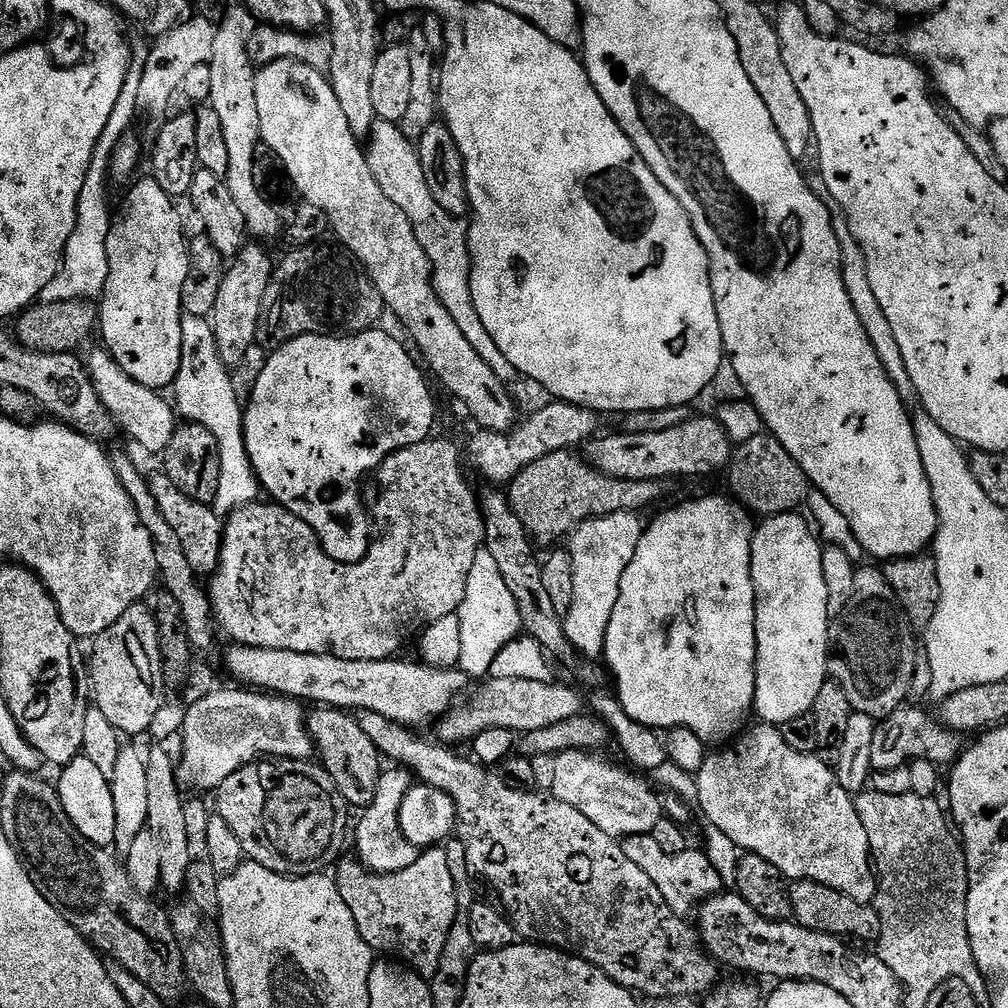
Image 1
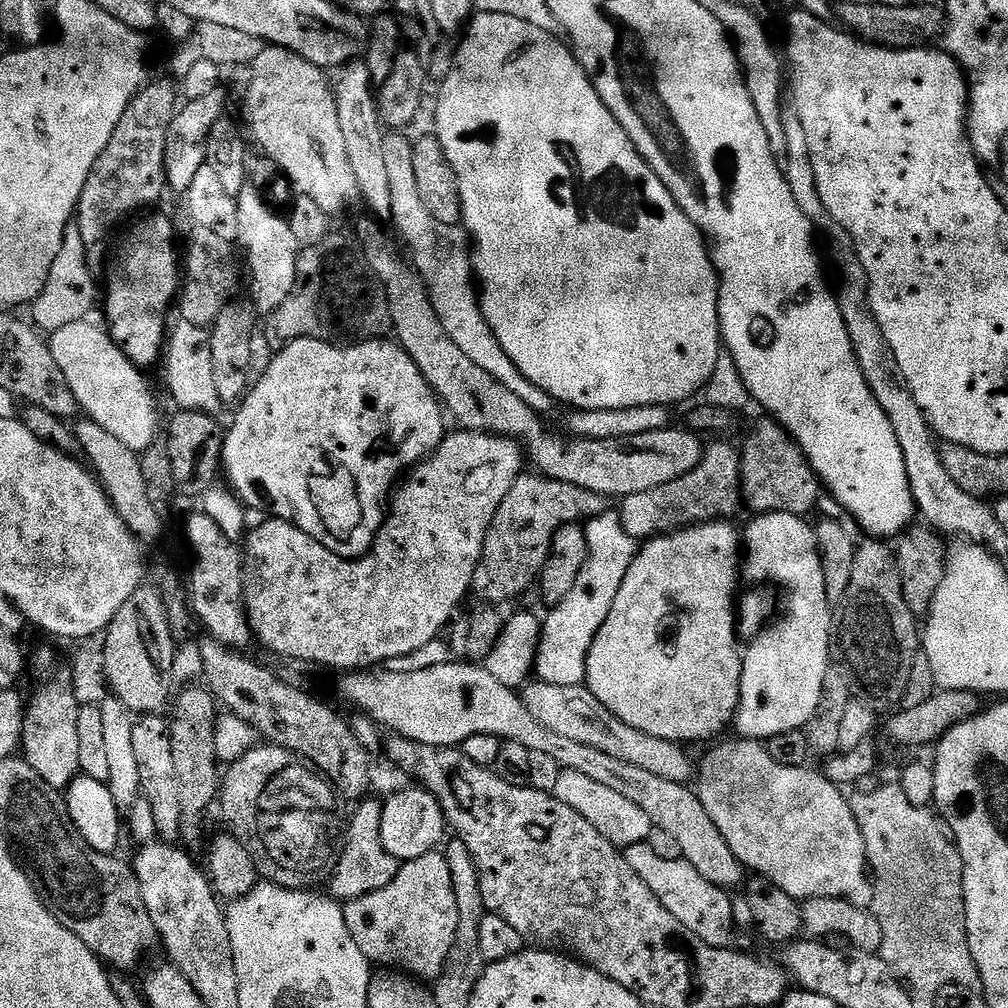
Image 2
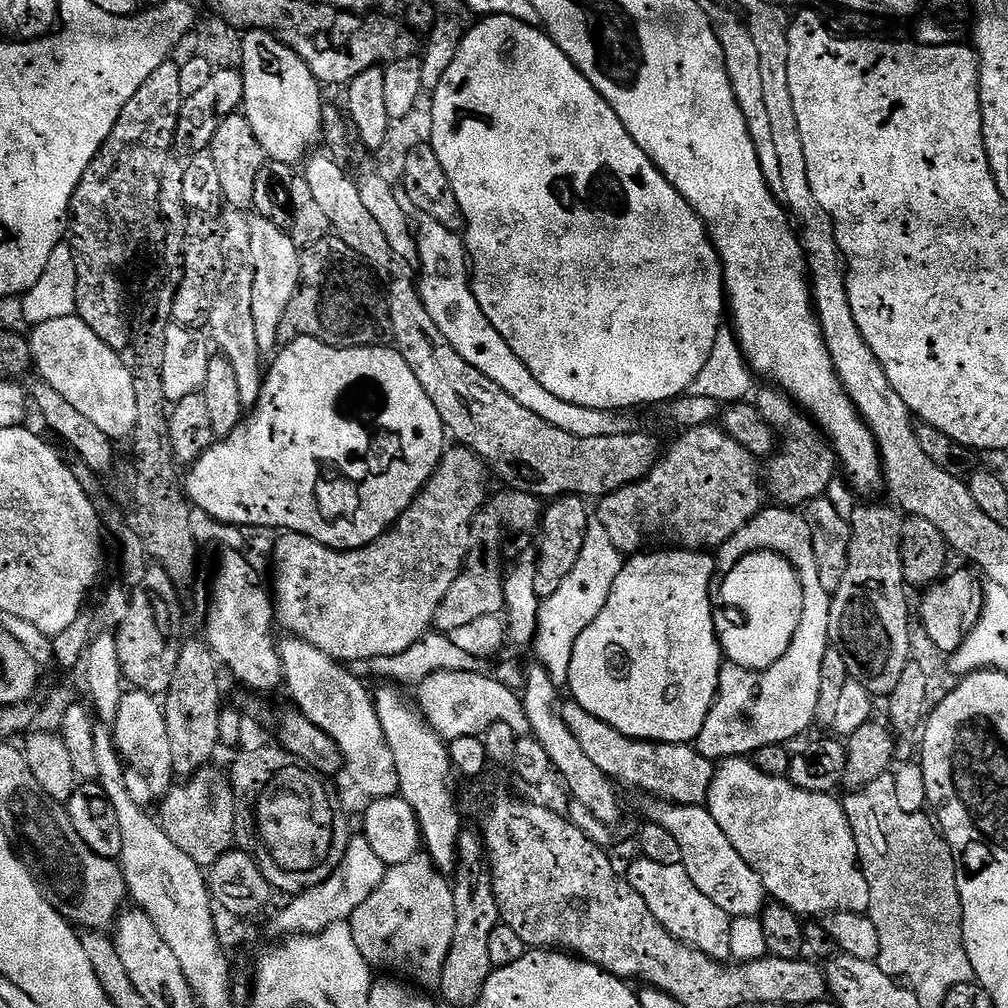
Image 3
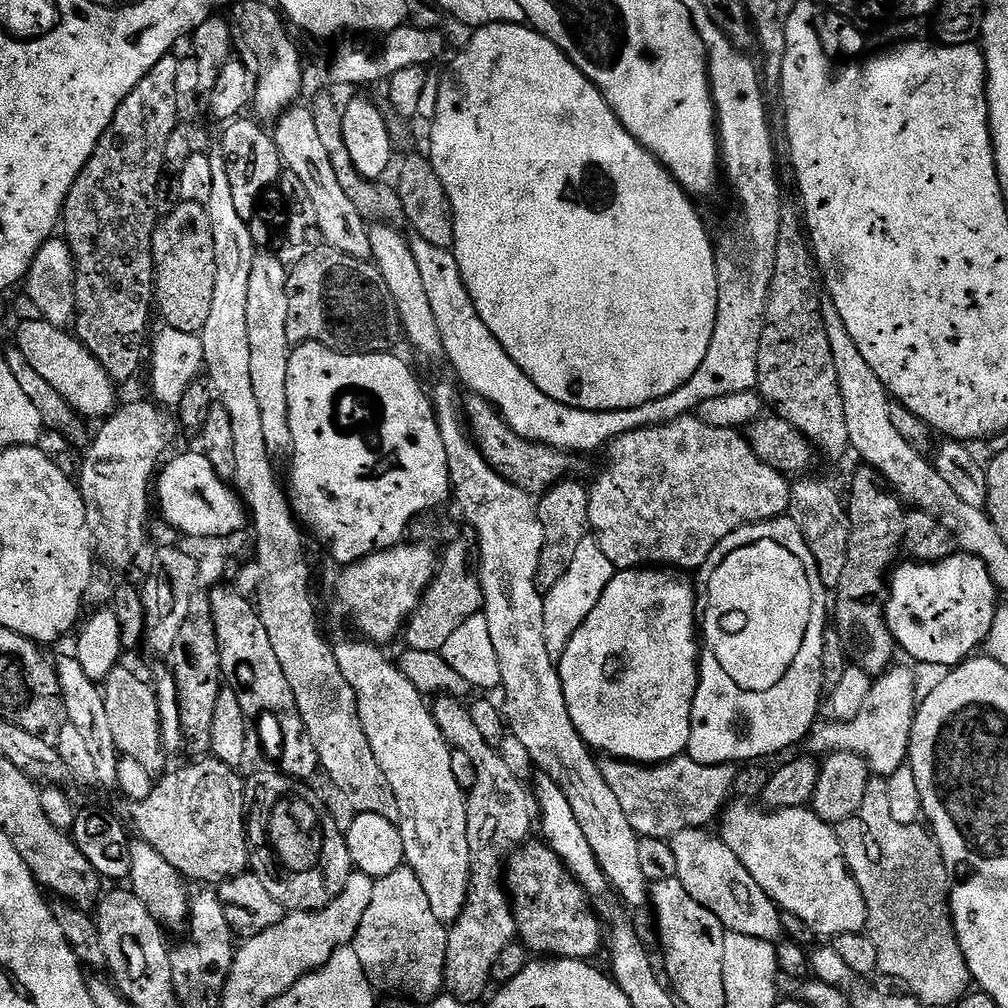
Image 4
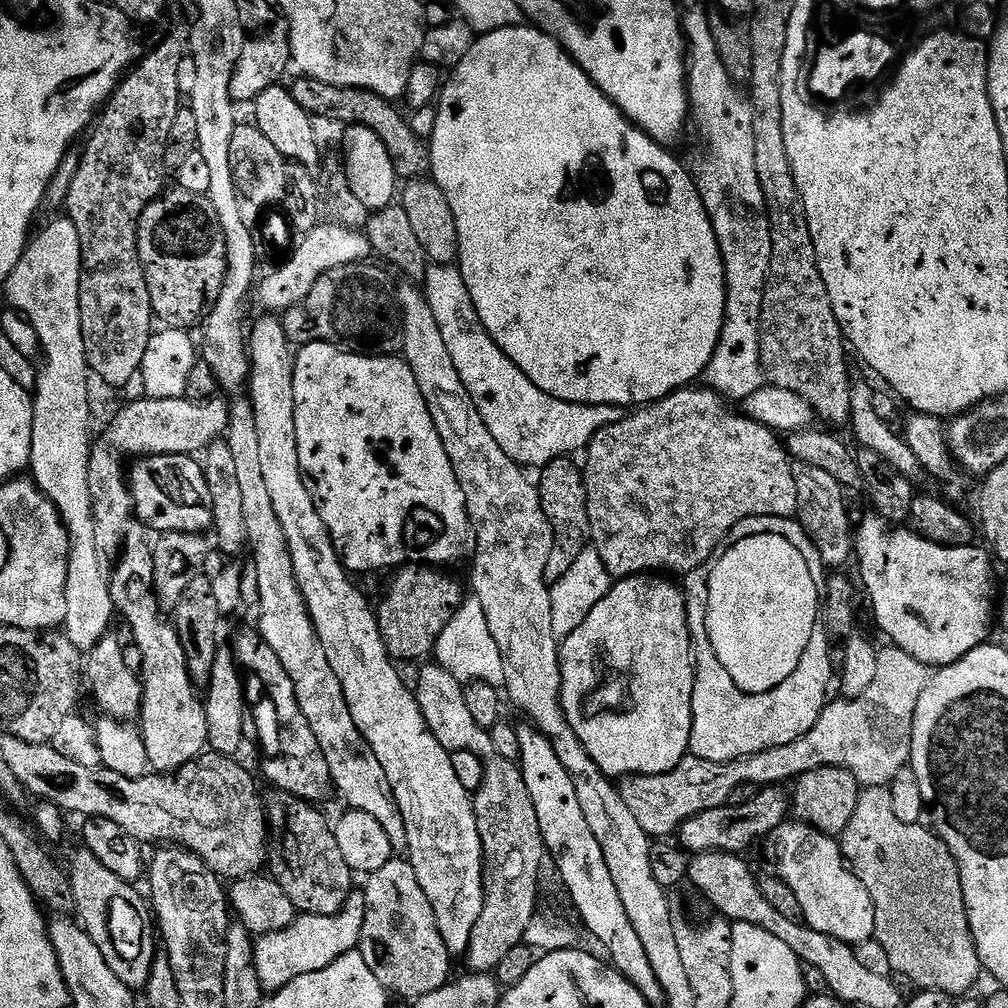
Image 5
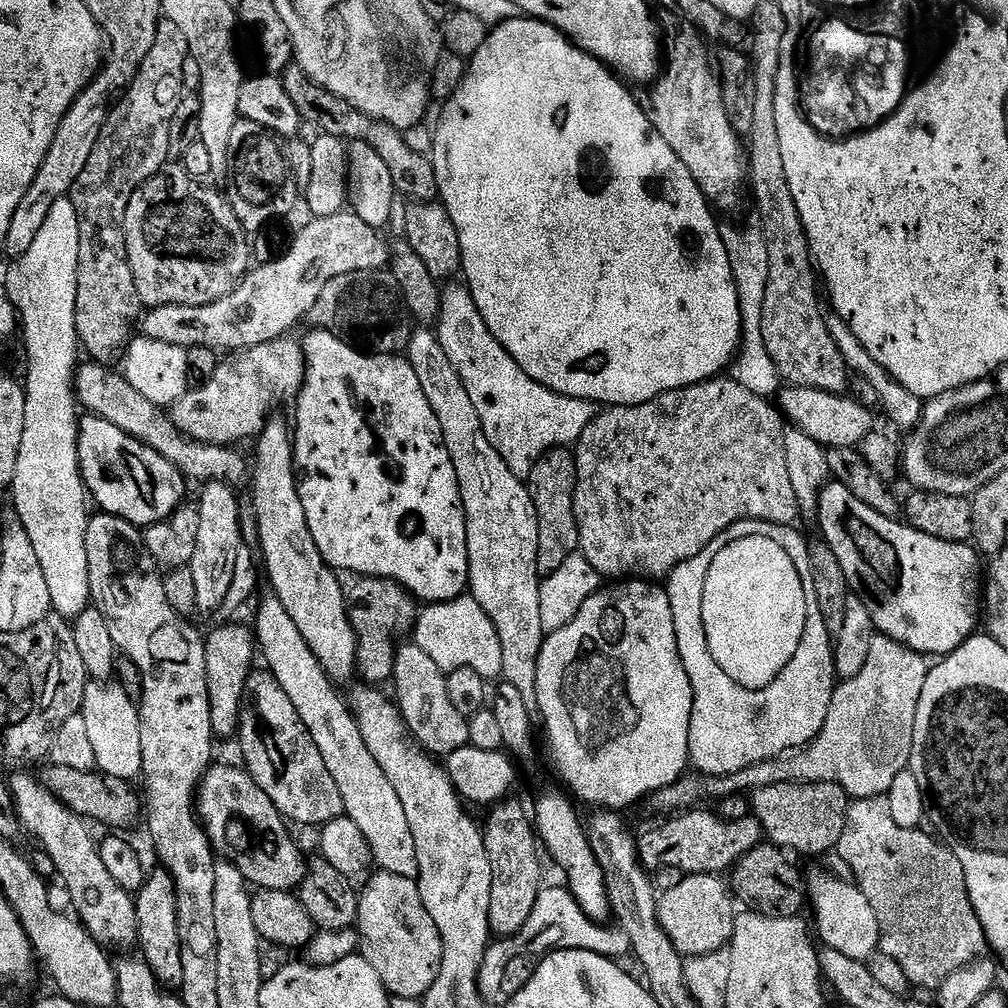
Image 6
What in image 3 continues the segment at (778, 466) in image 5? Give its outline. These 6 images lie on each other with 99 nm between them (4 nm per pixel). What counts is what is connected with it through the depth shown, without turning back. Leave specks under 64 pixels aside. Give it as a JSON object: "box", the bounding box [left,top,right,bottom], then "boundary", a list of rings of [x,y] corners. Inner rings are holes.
{"box":[598,424,766,554],"boundary":[[[707,424],[701,428],[689,428],[680,437],[673,442],[672,445],[667,445],[666,451],[656,461],[656,465],[650,470],[650,474],[644,479],[639,480],[636,484],[628,484],[625,488],[620,488],[616,492],[610,492],[607,496],[599,501],[600,512],[598,519],[606,528],[606,534],[614,547],[622,554],[640,554],[645,550],[687,550],[690,552],[699,552],[701,550],[716,550],[721,544],[724,544],[738,530],[742,530],[742,526],[746,526],[755,518],[762,510],[762,505],[766,500],[766,492],[762,487],[762,472],[758,467],[757,457],[751,456],[741,444],[734,442],[734,438],[730,438],[724,433],[724,429],[719,426]]]}

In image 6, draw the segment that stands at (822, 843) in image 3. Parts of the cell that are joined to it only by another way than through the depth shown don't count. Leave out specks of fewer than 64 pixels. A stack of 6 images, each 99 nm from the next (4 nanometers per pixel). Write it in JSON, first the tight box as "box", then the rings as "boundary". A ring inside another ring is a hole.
{"box":[810,874,880,962],"boundary":[[[835,874],[827,875],[810,880],[810,908],[816,911],[816,928],[827,947],[846,954],[846,958],[867,962],[880,947],[878,914],[874,914],[874,906],[870,906],[866,894],[855,883]]]}

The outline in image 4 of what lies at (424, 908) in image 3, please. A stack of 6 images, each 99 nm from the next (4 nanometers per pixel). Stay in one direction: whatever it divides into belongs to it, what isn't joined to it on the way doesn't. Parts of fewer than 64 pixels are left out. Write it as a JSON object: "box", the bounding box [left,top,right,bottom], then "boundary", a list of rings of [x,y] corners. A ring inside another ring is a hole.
{"box":[354,866,447,1001],"boundary":[[[402,866],[376,880],[370,906],[366,906],[356,931],[354,947],[364,973],[377,989],[385,988],[388,994],[405,992],[416,1000],[435,1001],[446,988],[444,967],[447,945],[445,921],[434,914],[430,898],[412,868]]]}

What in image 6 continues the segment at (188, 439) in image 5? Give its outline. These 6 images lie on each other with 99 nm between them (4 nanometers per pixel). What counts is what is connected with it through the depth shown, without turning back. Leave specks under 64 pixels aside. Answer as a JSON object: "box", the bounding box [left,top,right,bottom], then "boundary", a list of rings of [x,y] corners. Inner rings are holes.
{"box":[170,338,304,446],"boundary":[[[281,338],[253,348],[233,351],[221,359],[214,374],[201,384],[204,384],[201,388],[193,387],[185,392],[184,397],[170,408],[172,420],[177,426],[182,426],[184,435],[200,444],[236,446],[239,445],[239,440],[251,441],[260,435],[270,419],[268,411],[272,408],[272,395],[275,392],[288,402],[295,401],[300,395],[300,388],[304,385],[304,349],[297,341],[295,344],[292,338]]]}

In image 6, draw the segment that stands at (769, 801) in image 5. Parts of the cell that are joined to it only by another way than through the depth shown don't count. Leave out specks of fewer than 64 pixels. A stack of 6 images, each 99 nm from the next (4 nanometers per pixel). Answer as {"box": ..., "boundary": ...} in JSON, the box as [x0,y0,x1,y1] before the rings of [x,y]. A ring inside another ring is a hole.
{"box":[639,811,765,876],"boundary":[[[681,811],[639,837],[640,862],[649,873],[656,873],[662,867],[674,867],[690,876],[724,874],[765,839],[762,826],[751,814],[741,820],[724,820],[715,811],[700,811]]]}

